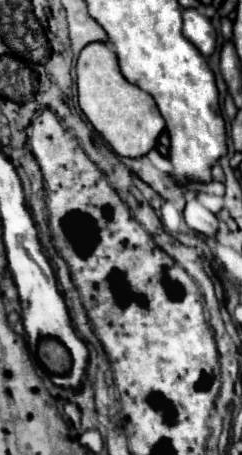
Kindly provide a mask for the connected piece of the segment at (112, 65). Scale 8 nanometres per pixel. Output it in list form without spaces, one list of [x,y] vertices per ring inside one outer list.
[[[104,42],[88,44],[80,52],[76,72],[78,72],[80,108],[84,110],[92,126],[112,146],[112,150],[118,156],[126,156],[126,158],[136,158],[136,152],[142,152],[142,154],[150,152],[156,146],[160,132],[164,130],[162,114],[158,112],[158,106],[148,92],[130,84],[122,76],[118,68],[118,58],[112,46]]]

